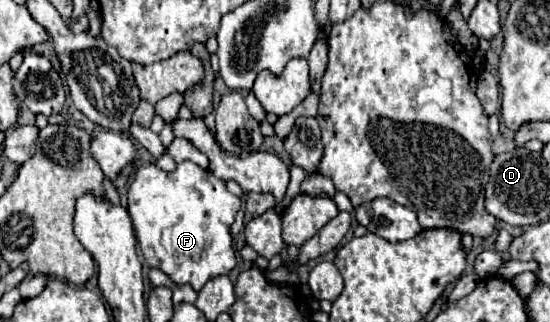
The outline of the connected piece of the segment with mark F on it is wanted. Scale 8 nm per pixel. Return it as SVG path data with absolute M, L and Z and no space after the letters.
M193 162L177 164L175 172L159 170L155 164L139 168L129 186L129 216L139 238L145 262L163 270L175 284L191 284L201 290L211 278L235 268L231 224L241 200L225 188L207 168Z

